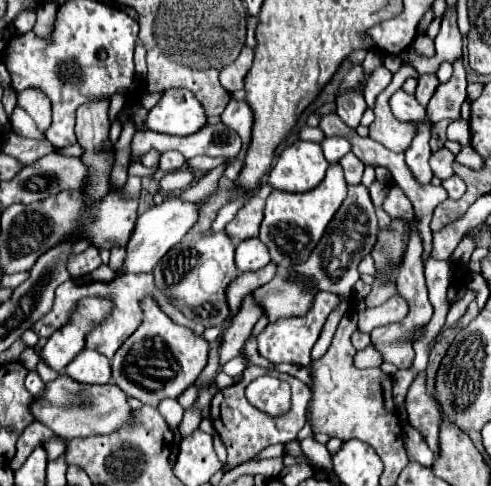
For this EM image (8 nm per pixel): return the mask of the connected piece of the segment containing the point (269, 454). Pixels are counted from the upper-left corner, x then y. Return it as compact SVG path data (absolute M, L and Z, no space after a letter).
M275 444L262 450L253 460L269 459L283 456L284 444Z

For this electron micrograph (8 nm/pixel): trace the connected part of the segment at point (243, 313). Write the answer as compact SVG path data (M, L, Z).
M254 294L244 296L240 310L232 316L230 326L222 334L222 340L218 346L218 372L222 370L222 366L228 360L238 356L240 348L244 346L246 338L250 338L252 328L260 316L262 316L262 308L258 308L258 304L254 304Z

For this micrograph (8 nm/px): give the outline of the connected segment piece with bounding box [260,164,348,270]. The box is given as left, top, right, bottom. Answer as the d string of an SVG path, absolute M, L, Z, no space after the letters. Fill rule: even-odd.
M332 164L326 172L326 178L318 184L318 188L304 192L304 194L290 194L290 192L280 192L272 190L272 194L266 200L266 210L264 210L264 220L260 226L260 240L268 246L272 262L280 270L288 270L294 264L300 264L308 258L312 248L318 244L322 238L328 222L340 208L340 204L346 198L346 180L342 174L340 164Z

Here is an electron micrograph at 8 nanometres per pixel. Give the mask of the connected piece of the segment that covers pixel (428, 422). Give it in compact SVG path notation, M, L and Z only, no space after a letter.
M420 372L410 384L406 396L408 422L424 436L430 450L438 454L438 424L440 424L440 406L436 398L426 390L426 372Z

